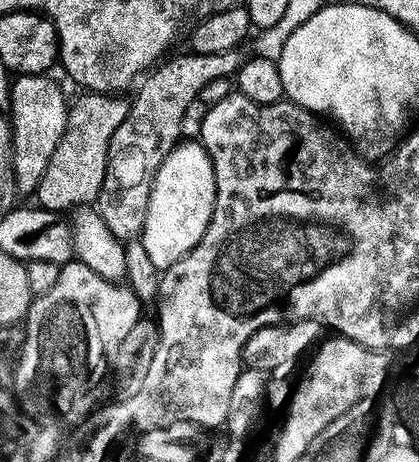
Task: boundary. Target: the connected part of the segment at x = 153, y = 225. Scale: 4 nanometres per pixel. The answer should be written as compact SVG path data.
M181 140L170 151L170 155L166 155L162 167L158 167L147 207L143 234L152 235L150 250L156 269L168 270L200 242L212 218L212 204L215 202L216 184L208 152L199 140Z

